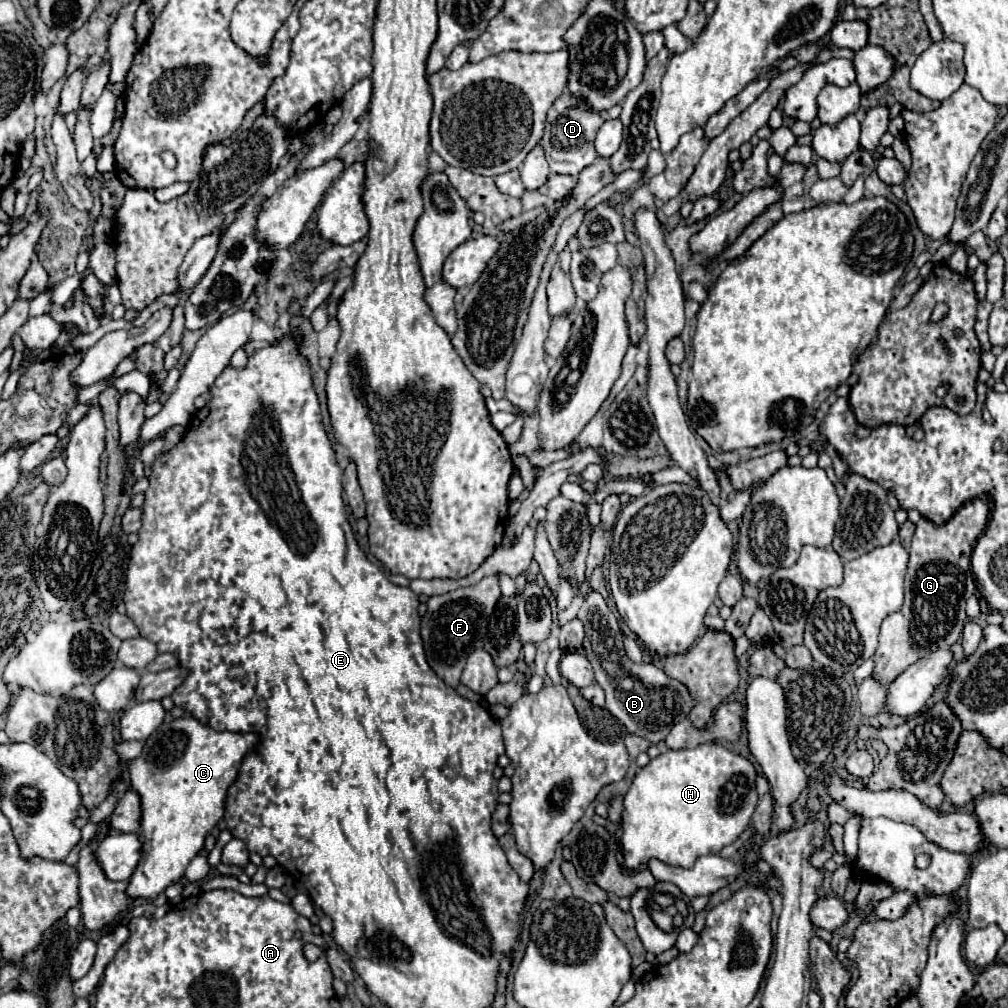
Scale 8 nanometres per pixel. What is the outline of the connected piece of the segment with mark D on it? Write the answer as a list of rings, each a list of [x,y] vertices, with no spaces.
[[[562,93],[560,99],[552,105],[552,109],[548,113],[544,137],[540,141],[546,151],[550,171],[562,173],[562,175],[578,175],[584,167],[592,165],[594,159],[598,157],[594,151],[594,137],[596,137],[602,123],[604,123],[602,115],[590,111],[580,97]]]

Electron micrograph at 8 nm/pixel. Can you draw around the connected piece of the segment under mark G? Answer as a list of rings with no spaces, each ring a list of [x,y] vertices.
[[[974,499],[940,527],[924,517],[916,523],[908,571],[904,575],[904,605],[898,613],[884,617],[880,627],[880,645],[874,653],[874,671],[884,685],[894,681],[920,657],[936,649],[948,649],[960,639],[964,621],[968,621],[964,611],[966,599],[976,591],[970,553],[978,535],[986,527],[988,513],[986,499]]]

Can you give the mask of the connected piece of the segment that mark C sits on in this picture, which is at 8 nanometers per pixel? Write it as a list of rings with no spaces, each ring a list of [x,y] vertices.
[[[192,717],[170,721],[170,725],[164,723],[146,739],[140,757],[132,759],[128,765],[130,789],[138,793],[142,805],[138,831],[142,839],[142,857],[126,887],[126,895],[130,899],[156,899],[166,891],[168,885],[176,883],[184,875],[192,857],[196,857],[198,851],[204,847],[206,835],[222,819],[226,789],[234,783],[242,757],[250,753],[258,741],[260,737],[256,733],[218,733]]]

